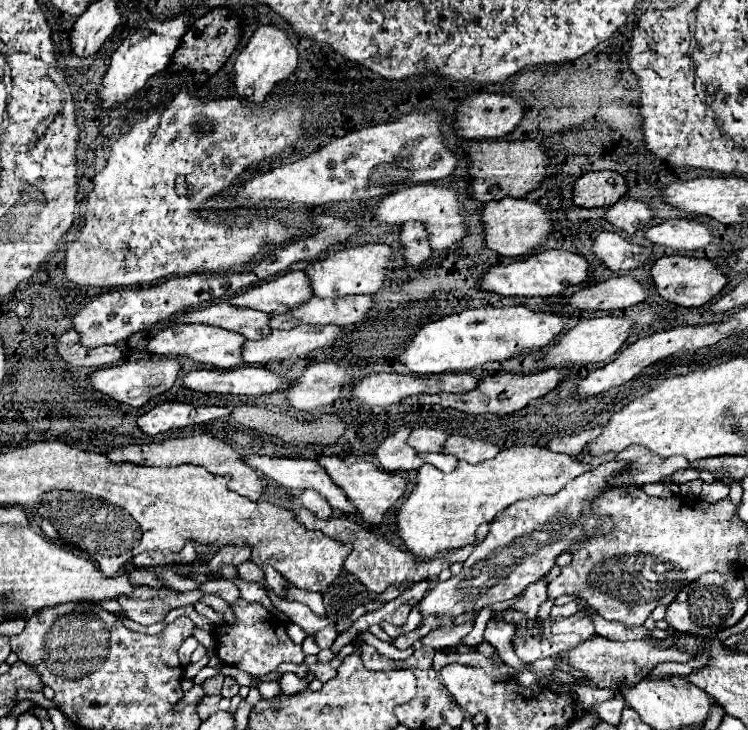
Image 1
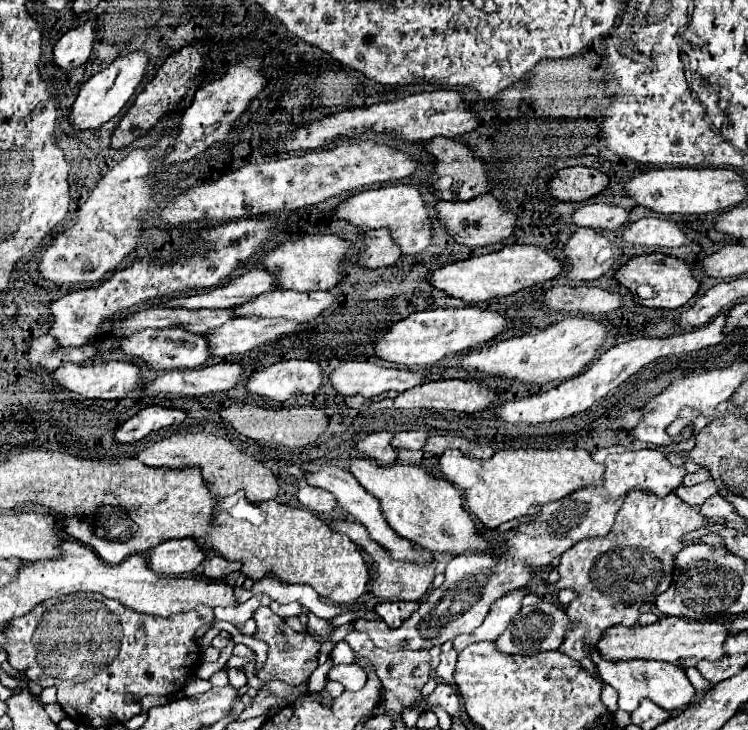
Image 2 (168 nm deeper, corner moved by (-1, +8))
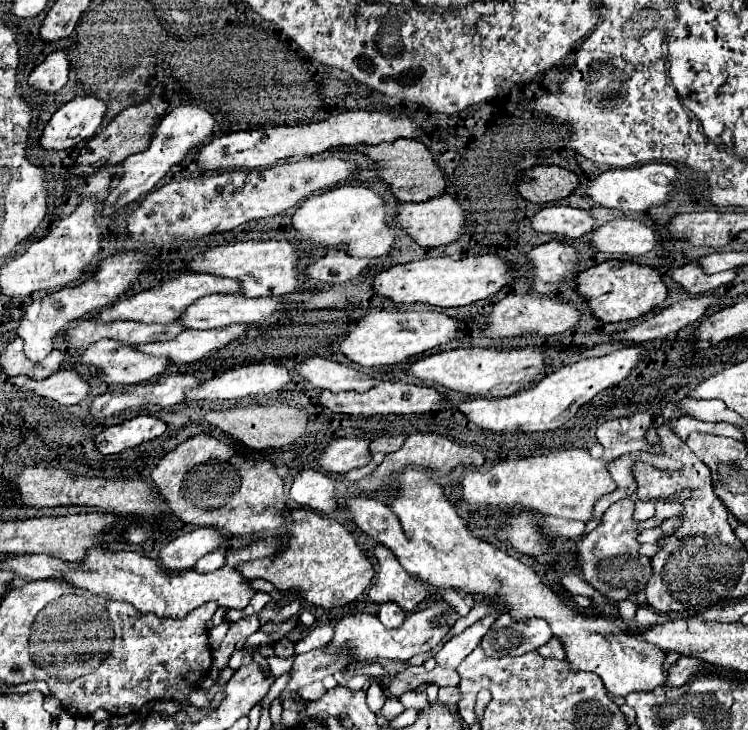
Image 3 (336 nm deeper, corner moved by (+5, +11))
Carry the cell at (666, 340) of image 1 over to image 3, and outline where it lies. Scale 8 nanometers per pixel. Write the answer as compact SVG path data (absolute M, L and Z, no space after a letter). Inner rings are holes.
M625 346L607 356L587 358L587 360L579 360L571 366L563 366L563 368L555 370L553 374L545 376L533 388L523 390L519 394L505 396L505 398L477 398L477 400L459 404L457 410L461 410L465 416L469 416L469 420L475 422L477 426L495 430L495 432L557 430L561 424L565 424L569 418L573 418L575 412L583 404L587 404L595 394L599 394L601 390L611 388L613 384L627 378L631 374L631 370L637 366L637 362L643 360L645 354L647 354L645 346Z

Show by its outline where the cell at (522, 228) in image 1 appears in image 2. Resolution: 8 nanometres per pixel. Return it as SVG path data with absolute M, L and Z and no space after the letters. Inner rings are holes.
M489 193L473 197L469 201L437 201L435 209L437 219L443 223L443 229L449 233L449 237L467 247L483 247L507 239L513 233L517 221L517 217L509 211L503 211L499 201Z

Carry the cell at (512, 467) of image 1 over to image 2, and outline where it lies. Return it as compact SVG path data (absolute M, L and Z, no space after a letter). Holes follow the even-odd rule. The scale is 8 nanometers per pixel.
M449 449L439 457L439 461L441 461L439 465L441 475L463 491L469 511L477 515L477 519L489 529L495 529L501 523L507 523L523 515L539 513L541 505L563 499L565 495L579 491L581 487L589 487L589 485L593 487L603 483L603 465L595 463L591 453L585 449L505 449L505 451L497 451L487 461L471 459L457 449Z

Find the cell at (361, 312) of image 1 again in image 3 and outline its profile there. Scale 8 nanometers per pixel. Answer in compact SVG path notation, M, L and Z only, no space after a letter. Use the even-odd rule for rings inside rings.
M211 294L199 298L187 312L183 312L181 322L187 328L219 328L229 324L257 324L269 320L277 310L281 310L283 298L247 298L243 294Z

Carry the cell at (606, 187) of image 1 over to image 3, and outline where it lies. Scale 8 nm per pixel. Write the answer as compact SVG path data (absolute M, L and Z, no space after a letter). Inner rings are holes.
M535 166L523 172L519 194L535 204L551 204L567 198L579 188L579 176L559 166Z

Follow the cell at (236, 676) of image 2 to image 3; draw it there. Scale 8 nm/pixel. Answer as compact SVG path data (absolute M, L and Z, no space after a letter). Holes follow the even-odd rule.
M237 650L237 652L231 656L231 660L229 660L229 668L237 670L237 668L247 666L247 664L251 664L251 662L253 662L253 656L251 656L247 650Z

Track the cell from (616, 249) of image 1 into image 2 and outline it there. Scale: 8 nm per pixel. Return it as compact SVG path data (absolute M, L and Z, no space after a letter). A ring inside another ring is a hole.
M577 229L563 251L567 259L567 279L573 283L599 279L623 257L621 247L593 229Z

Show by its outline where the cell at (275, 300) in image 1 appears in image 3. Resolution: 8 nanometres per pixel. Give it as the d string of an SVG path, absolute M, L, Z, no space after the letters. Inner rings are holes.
M181 274L177 278L165 280L159 286L133 294L129 298L123 298L109 308L101 310L95 318L97 320L141 320L141 322L173 322L179 318L195 300L207 296L207 294L235 294L241 290L239 280L235 278L223 278L223 276L213 276L213 274Z

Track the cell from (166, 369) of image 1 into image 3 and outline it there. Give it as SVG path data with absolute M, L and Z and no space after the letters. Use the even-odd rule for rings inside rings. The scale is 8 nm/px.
M59 370L57 374L43 380L33 380L29 376L15 376L11 378L11 382L19 388L33 390L39 396L51 398L67 406L79 404L91 394L91 384L85 378L81 378L81 374L75 370Z

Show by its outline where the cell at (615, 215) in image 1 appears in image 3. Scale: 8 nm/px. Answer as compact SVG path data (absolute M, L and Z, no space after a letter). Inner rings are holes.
M549 204L533 216L533 228L537 232L557 234L569 240L583 238L585 234L591 232L593 224L595 224L595 216L591 216L587 210L571 208L563 204Z

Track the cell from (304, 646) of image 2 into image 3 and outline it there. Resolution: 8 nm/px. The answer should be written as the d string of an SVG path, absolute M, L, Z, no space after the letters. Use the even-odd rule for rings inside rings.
M313 682L312 684L303 687L299 691L299 695L305 700L318 700L326 692L327 690L324 688L322 682Z

